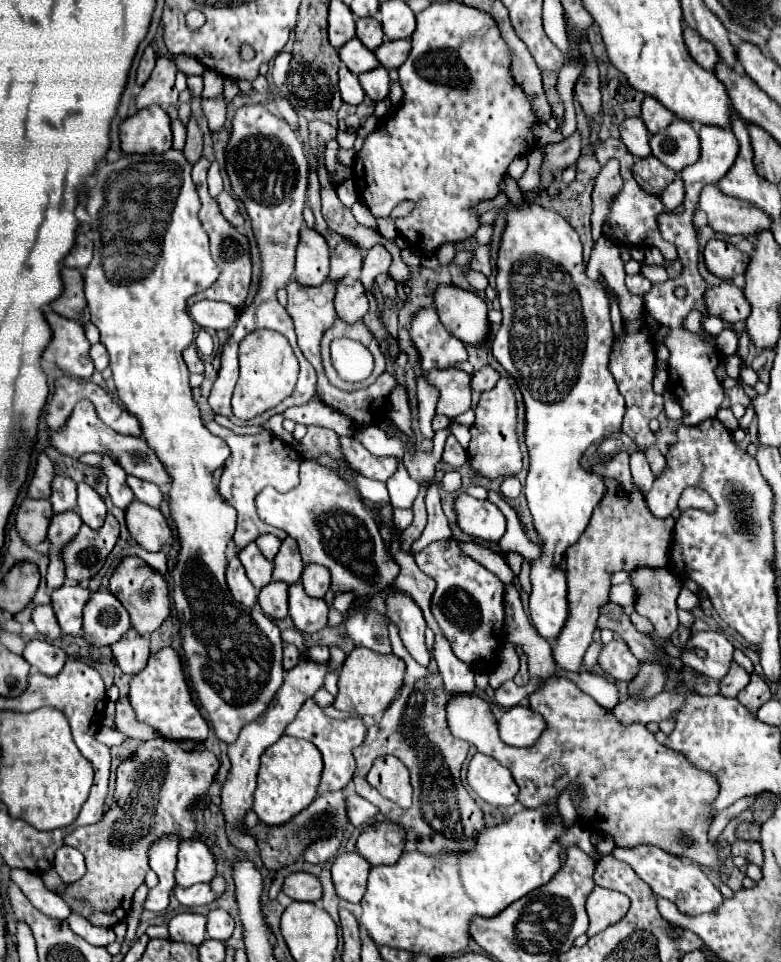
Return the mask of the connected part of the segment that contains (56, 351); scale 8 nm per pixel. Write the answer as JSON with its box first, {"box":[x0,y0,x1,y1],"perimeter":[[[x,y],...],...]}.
{"box":[44,307,94,379],"perimeter":[[[44,307],[44,313],[54,333],[48,349],[44,351],[44,359],[56,363],[72,377],[90,379],[94,375],[94,363],[88,357],[90,341],[84,335],[84,327],[74,319],[54,313],[50,307]]]}

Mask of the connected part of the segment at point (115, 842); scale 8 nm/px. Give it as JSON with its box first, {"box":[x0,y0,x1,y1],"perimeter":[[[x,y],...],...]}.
{"box":[58,737,220,927],"perimeter":[[[164,737],[144,741],[136,749],[136,755],[124,759],[116,769],[112,807],[104,813],[102,821],[78,827],[66,839],[86,859],[86,875],[72,885],[58,887],[58,895],[68,903],[72,913],[90,919],[96,927],[114,927],[120,923],[130,913],[134,891],[150,871],[150,845],[162,835],[198,837],[194,805],[208,793],[218,767],[220,761],[212,751],[184,751],[176,741]]]}

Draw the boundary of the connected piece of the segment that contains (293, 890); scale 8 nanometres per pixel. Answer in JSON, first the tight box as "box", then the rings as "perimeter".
{"box":[282,873,322,903],"perimeter":[[[292,873],[292,875],[288,875],[284,879],[284,889],[282,891],[294,901],[314,903],[322,897],[322,885],[310,873]]]}

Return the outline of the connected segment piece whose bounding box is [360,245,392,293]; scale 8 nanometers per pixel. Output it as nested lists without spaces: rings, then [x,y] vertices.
[[[374,245],[374,247],[366,253],[360,281],[364,283],[364,287],[366,287],[368,293],[374,289],[376,275],[388,273],[388,267],[390,267],[390,265],[392,265],[392,255],[386,251],[384,245]]]

